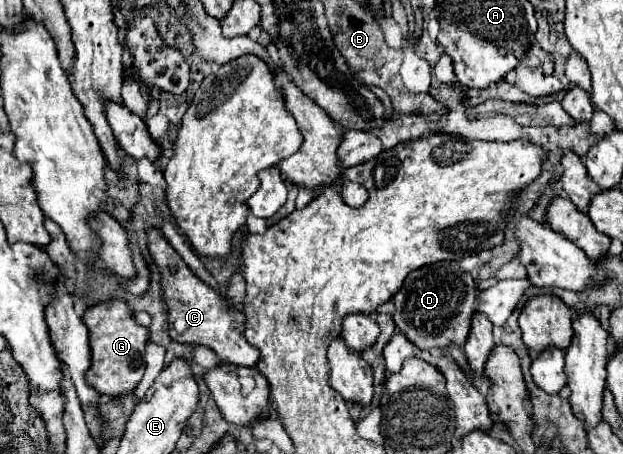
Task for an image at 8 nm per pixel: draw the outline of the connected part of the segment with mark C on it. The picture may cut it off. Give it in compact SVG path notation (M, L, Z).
M147 227L147 247L151 253L153 263L157 265L161 273L161 291L163 301L167 305L169 315L169 335L177 343L193 343L193 345L205 345L211 351L217 353L219 359L253 367L259 359L259 353L247 343L243 335L243 315L241 311L233 311L233 307L223 305L223 295L207 287L199 277L193 275L193 271L187 267L187 263L181 259L181 255L167 243L167 239L159 233L157 227Z

